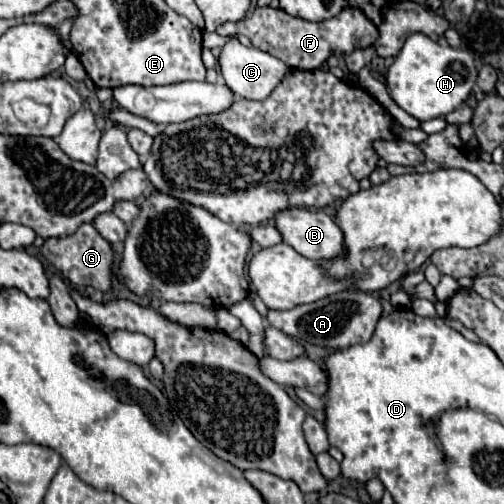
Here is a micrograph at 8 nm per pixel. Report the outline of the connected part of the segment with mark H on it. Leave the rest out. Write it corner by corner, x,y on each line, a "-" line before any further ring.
415,33
407,37
401,53
387,71
387,89
395,103
419,121
445,117
455,111
471,93
477,79
473,55
463,49
439,45
427,35

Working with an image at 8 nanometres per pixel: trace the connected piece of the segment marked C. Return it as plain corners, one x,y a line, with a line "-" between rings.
231,39
225,43
225,47
221,49
219,55
219,69
221,75
225,79
225,85
243,99
255,99
255,101
263,101
271,95
271,91
279,85
279,81
289,73
287,65
283,65
283,61
279,61
277,57
259,51
259,49
249,49
243,47
237,39

